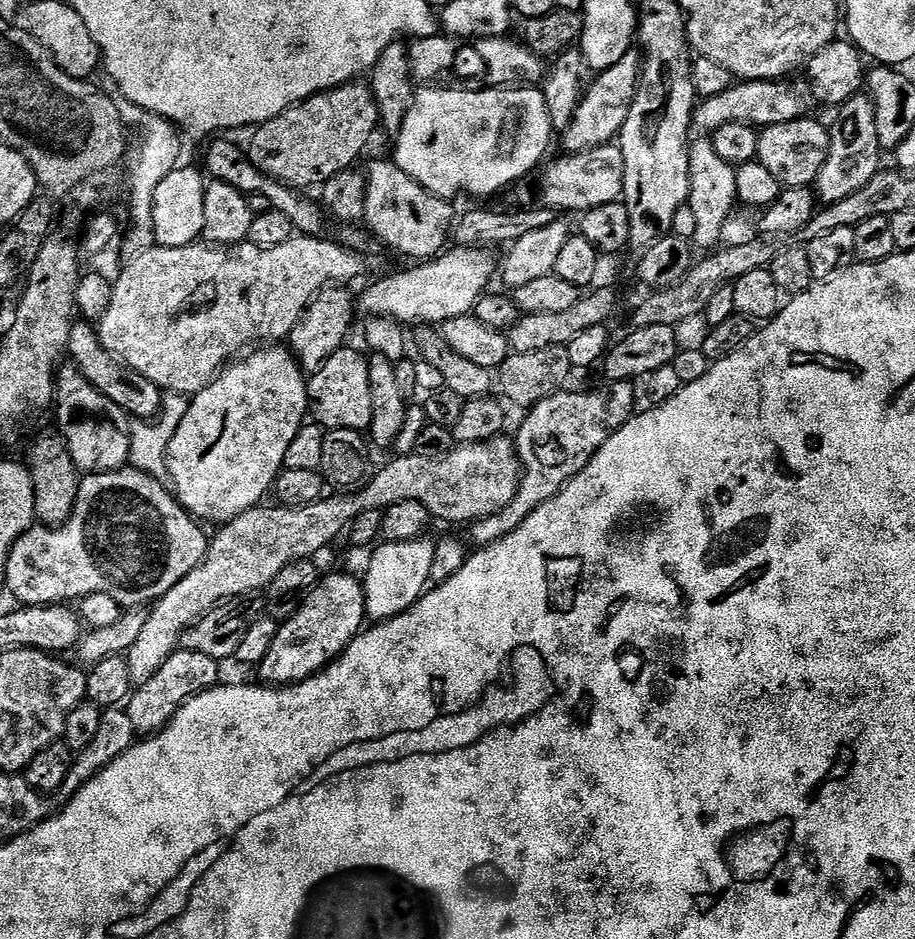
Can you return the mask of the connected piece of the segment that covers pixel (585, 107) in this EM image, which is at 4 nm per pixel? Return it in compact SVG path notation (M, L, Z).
M633 50L627 52L622 59L614 62L614 66L610 66L606 71L599 73L595 77L596 81L589 83L585 87L581 97L578 110L574 110L574 122L570 122L570 126L562 133L564 140L565 153L585 152L591 148L601 148L603 144L613 143L619 137L622 126L626 122L626 118L630 114L630 106L636 97L636 91L640 85L640 69L642 67L642 56L639 51Z

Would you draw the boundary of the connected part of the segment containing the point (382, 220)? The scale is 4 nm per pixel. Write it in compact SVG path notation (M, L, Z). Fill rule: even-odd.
M391 159L376 160L366 168L368 189L363 223L377 241L388 248L409 256L409 261L423 262L445 251L444 243L450 240L458 212L451 208L443 196L435 196L414 178L410 178Z

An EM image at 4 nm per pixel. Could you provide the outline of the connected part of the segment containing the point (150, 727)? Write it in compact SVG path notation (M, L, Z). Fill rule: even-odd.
M187 650L172 652L170 658L162 664L162 670L158 670L158 674L154 674L154 678L150 678L145 684L139 685L126 701L126 711L130 714L130 722L134 722L136 733L161 732L190 697L197 696L199 692L206 692L221 683L220 668L221 661L206 654Z

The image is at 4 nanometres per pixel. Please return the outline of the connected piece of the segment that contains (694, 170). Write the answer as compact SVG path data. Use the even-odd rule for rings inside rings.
M708 138L693 139L688 150L688 157L690 158L690 194L686 208L687 211L692 211L692 220L696 223L691 239L697 249L712 250L721 243L719 242L720 235L723 234L724 227L732 216L732 207L737 207L738 204L736 168L722 162L722 158L714 151L711 139Z

